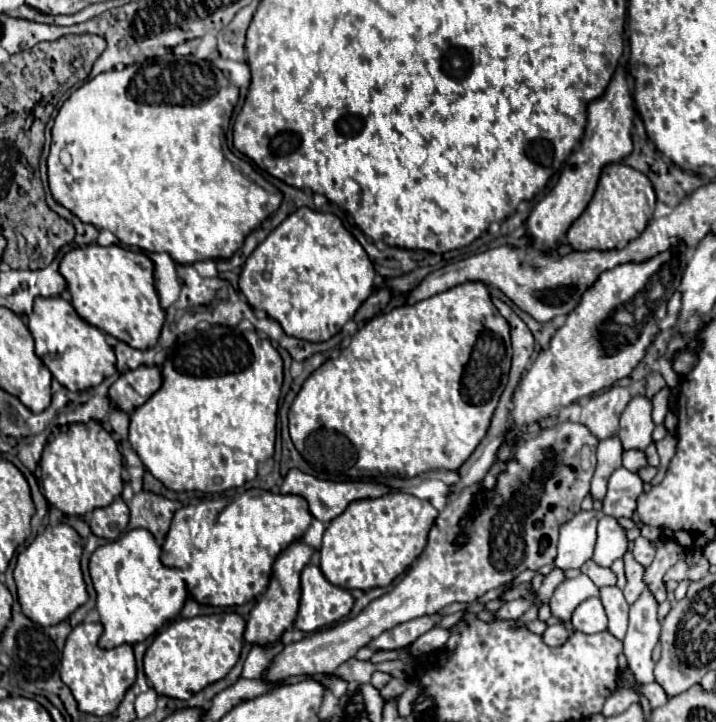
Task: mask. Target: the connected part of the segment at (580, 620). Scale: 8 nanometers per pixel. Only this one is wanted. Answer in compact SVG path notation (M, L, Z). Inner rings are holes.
M601 599L583 601L571 615L571 623L575 631L581 633L601 633L607 629L607 615L601 605Z

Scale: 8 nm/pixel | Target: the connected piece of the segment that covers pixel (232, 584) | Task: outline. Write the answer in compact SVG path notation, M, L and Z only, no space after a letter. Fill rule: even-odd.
M249 489L245 491L239 499L227 503L223 509L215 509L211 507L211 503L199 503L199 505L187 505L183 509L179 509L173 517L173 523L171 523L171 529L165 537L165 543L163 543L163 553L167 557L173 557L173 567L181 569L183 575L185 575L185 583L187 583L187 597L185 597L185 602L188 599L194 599L203 603L203 605L215 605L215 607L231 607L231 605L243 605L251 599L255 599L257 595L261 595L267 585L269 585L269 579L271 579L271 571L273 571L273 563L275 559L279 557L279 553L283 553L291 543L299 541L303 537L303 533L307 531L307 527L311 525L311 513L309 513L309 507L307 507L307 501L299 495L283 495L283 493L275 493L275 491L263 491L263 489Z

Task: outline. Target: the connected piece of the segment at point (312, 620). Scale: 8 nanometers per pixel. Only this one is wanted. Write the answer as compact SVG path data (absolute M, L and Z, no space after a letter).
M309 563L301 571L301 605L295 627L305 633L329 627L347 617L353 603L347 589L331 585L319 567Z

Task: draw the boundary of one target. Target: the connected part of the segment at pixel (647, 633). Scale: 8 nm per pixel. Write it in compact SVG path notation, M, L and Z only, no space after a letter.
M643 591L641 597L629 609L629 631L623 639L623 653L627 665L633 673L635 683L653 681L653 647L659 641L659 621L657 621L657 601L649 591Z

